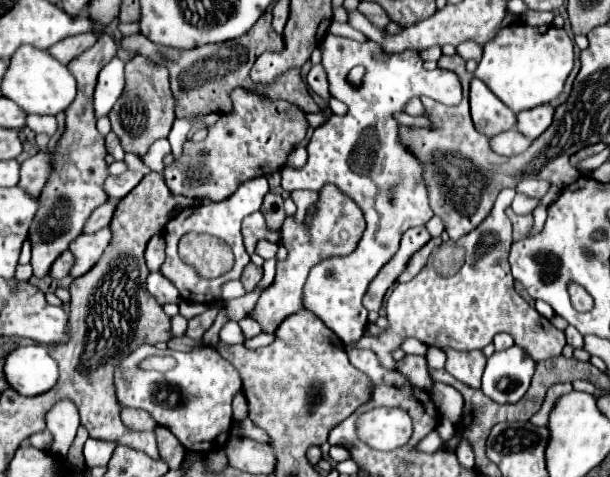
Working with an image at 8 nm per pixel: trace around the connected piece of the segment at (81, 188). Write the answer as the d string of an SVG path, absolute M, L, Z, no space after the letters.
M100 35L98 41L88 47L82 55L74 57L68 67L78 81L78 95L74 103L66 109L66 131L58 141L56 151L52 153L52 175L42 191L40 207L34 215L30 227L30 243L32 243L32 267L34 277L42 279L48 275L52 263L70 247L70 243L82 235L84 225L90 213L102 205L108 197L102 191L102 183L106 175L106 147L104 137L96 131L94 109L92 109L92 93L96 87L96 77L100 67L104 67L116 55L116 41L110 35Z

